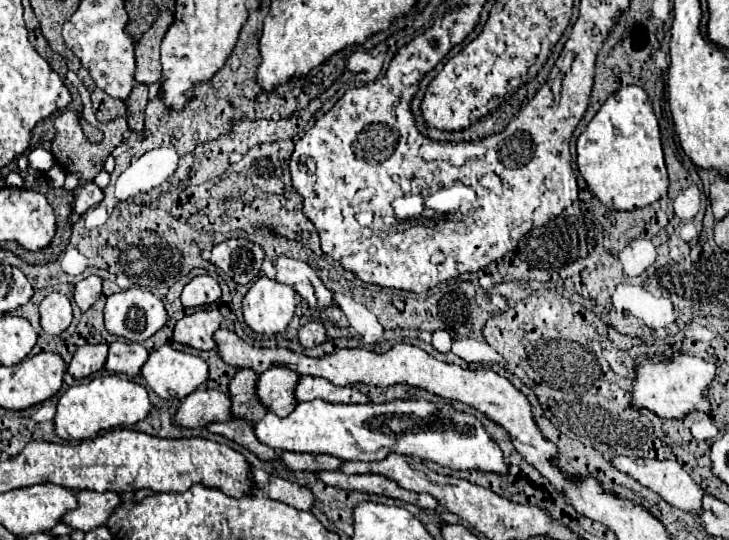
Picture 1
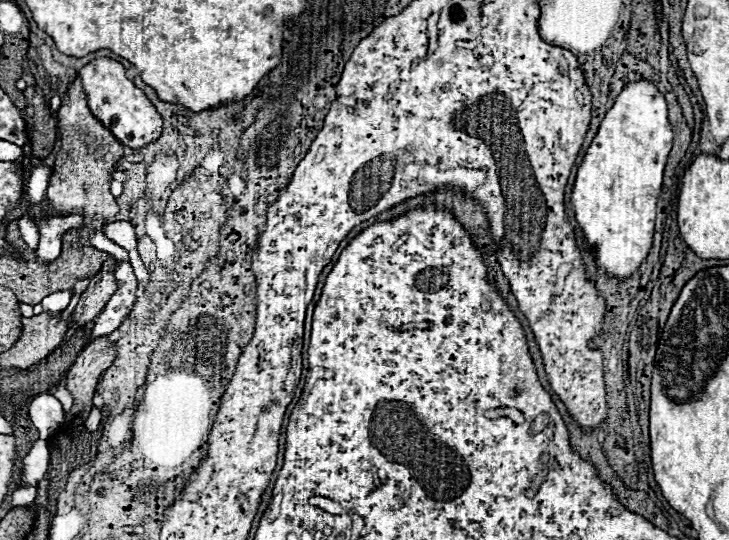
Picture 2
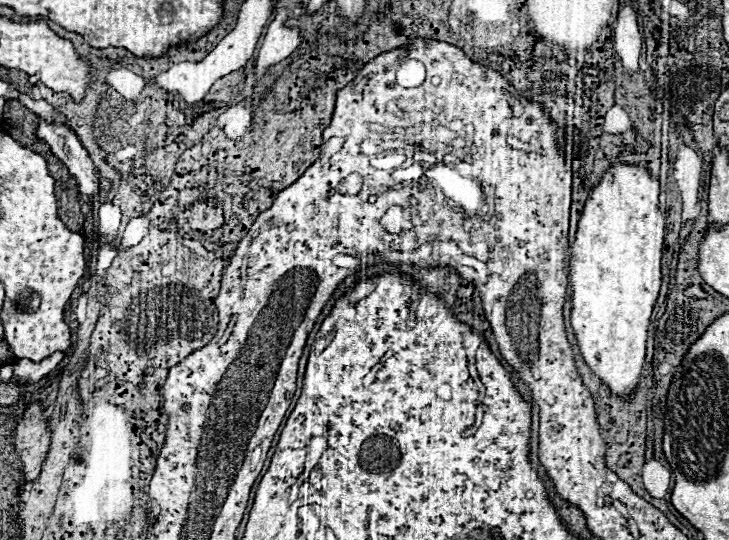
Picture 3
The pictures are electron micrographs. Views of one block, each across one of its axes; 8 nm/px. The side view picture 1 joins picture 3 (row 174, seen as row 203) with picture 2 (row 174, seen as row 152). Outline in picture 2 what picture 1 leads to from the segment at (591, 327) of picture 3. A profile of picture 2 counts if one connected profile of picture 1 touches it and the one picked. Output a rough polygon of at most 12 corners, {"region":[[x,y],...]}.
{"region":[[628,84],[570,200],[596,266],[648,258],[672,150],[664,96]]}

